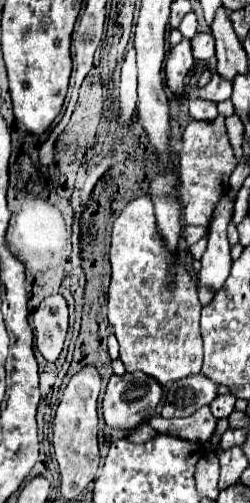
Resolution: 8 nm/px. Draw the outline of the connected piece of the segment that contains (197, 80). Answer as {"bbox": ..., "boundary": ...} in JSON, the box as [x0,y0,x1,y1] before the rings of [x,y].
{"bbox":[184,58,232,102],"boundary":[[[216,58],[196,60],[186,74],[184,92],[188,98],[204,98],[212,102],[222,102],[232,96],[232,82],[224,80],[216,72]]]}

